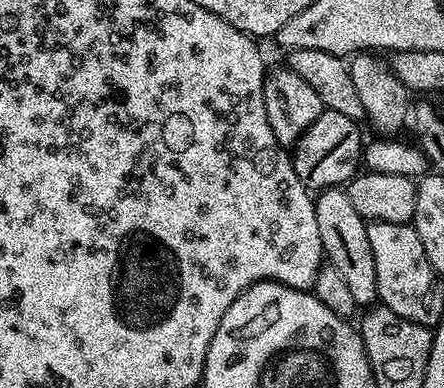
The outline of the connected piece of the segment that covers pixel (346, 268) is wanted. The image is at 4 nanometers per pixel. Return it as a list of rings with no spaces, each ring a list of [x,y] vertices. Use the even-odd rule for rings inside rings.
[[[346,188],[322,190],[314,198],[317,227],[321,231],[323,256],[338,273],[345,278],[345,284],[353,295],[356,306],[371,307],[376,304],[379,292],[377,291],[377,267],[373,267],[373,251],[369,248],[368,222],[357,215],[353,203],[349,203]]]

